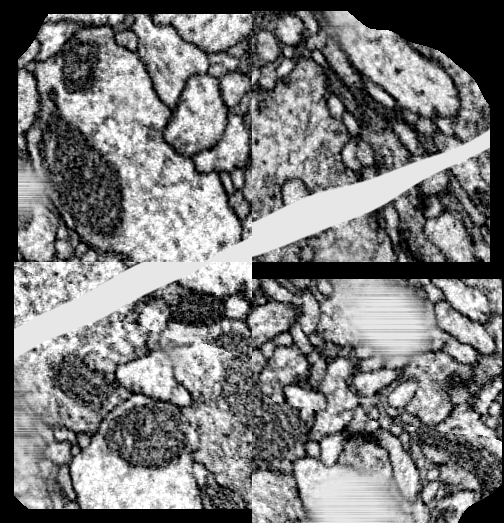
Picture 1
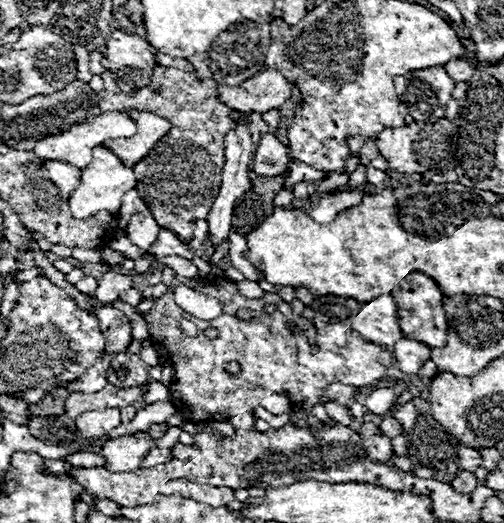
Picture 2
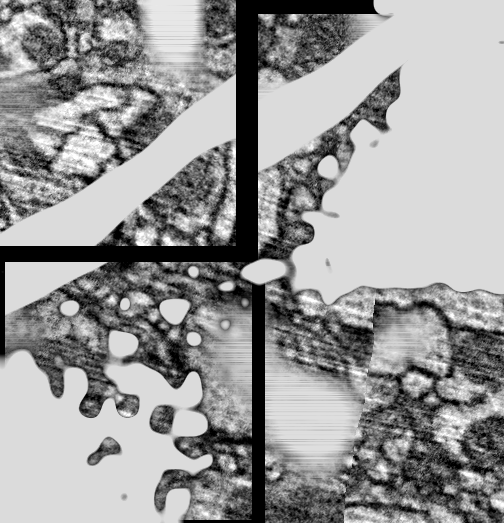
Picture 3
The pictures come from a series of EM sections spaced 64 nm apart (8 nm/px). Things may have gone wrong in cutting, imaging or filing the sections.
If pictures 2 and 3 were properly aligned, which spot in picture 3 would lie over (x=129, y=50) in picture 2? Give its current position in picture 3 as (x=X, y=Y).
(x=115, y=26)

